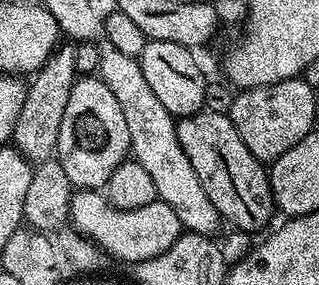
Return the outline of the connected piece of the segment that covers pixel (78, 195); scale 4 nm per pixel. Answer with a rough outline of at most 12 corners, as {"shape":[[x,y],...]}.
{"shape":[[77,190],[70,223],[125,265],[166,253],[182,228],[160,199],[118,209]]}

